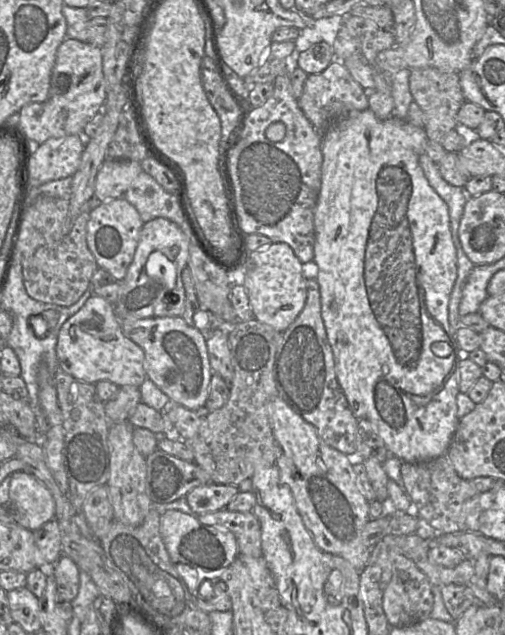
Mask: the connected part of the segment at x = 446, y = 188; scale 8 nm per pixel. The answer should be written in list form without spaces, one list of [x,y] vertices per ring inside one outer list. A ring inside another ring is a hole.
[[[423,153],[420,156],[419,164],[430,186],[447,204],[450,216],[452,239],[456,249],[462,249],[458,237],[458,228],[464,207],[469,197],[472,196],[469,196],[466,193],[464,187],[456,187],[446,182],[439,172],[439,165],[435,164],[426,153]]]

